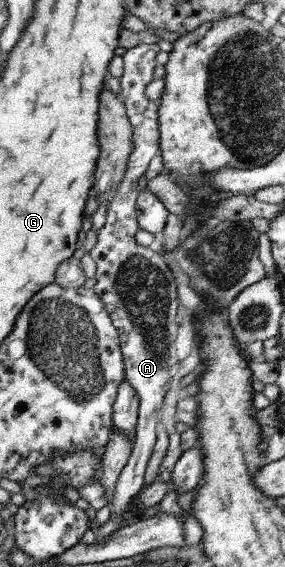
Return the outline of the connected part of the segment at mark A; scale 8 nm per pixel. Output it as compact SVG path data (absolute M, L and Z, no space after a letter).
M138 44L126 49L121 56L123 71L119 78L120 98L122 98L131 126L132 152L128 155L124 178L114 198L108 204L104 224L96 235L96 243L88 252L95 264L93 278L96 282L91 289L96 296L99 296L112 326L116 329L123 360L124 380L132 386L138 398L137 421L131 453L116 479L112 502L107 505L109 518L100 525L100 528L94 530L96 544L106 540L114 530L118 530L123 525L120 516L128 508L128 500L134 498L142 488L144 468L150 458L159 429L159 409L172 373L179 362L175 338L178 328L177 285L180 281L172 277L160 254L137 244L134 240L134 234L139 230L135 217L135 200L143 182L143 174L148 168L148 162L156 154L159 144L158 116L156 116L159 100L148 100L144 94L144 88L154 74L158 51L158 46Z

